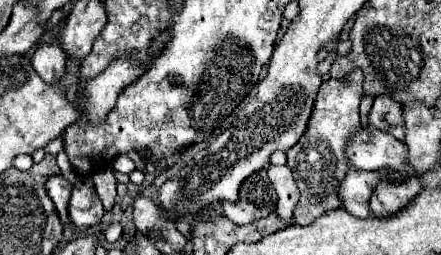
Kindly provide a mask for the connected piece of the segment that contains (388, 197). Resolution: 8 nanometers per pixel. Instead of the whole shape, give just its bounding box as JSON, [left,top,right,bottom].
[370,178,420,218]

